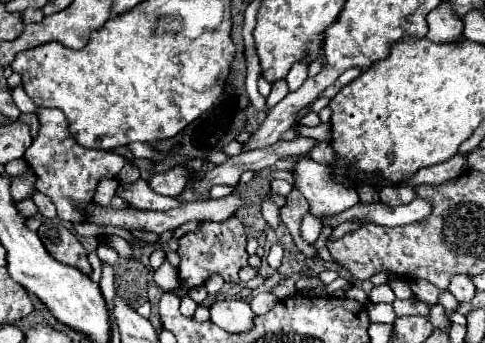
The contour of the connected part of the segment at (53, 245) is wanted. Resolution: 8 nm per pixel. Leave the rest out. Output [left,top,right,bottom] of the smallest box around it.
[38,221,92,275]

